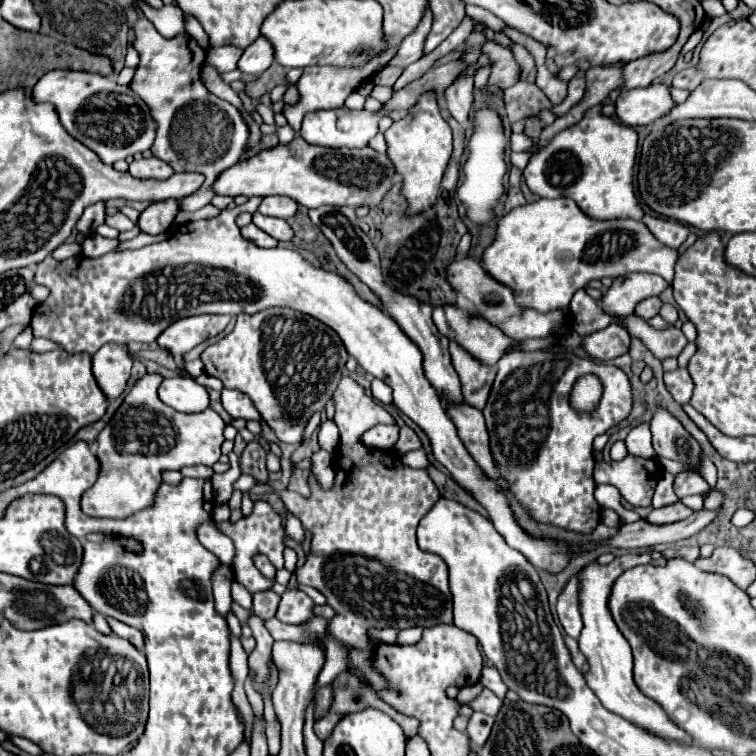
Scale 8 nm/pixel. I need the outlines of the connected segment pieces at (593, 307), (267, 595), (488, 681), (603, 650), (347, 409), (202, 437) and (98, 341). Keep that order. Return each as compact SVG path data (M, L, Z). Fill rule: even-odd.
M584 288L572 296L570 310L574 320L574 330L580 336L588 336L592 332L604 330L612 322L612 318L604 310L600 310L600 302L590 298Z
M264 590L264 592L256 592L254 594L254 614L262 620L268 620L276 614L278 610L278 602L280 602L280 596L274 592L274 590Z
M486 666L486 668L482 670L480 682L482 682L488 690L492 690L498 698L504 698L504 696L506 696L506 684L502 682L502 678L500 678L500 674L498 674L498 670L496 670L494 666Z
M626 554L626 556L614 558L610 564L590 562L588 566L584 566L578 572L578 578L580 578L580 582L578 582L580 600L578 602L580 602L582 622L584 622L578 644L580 644L580 652L586 656L586 660L590 664L586 682L594 690L594 694L600 698L600 702L604 706L608 706L608 710L620 714L622 718L628 718L630 722L636 722L638 726L644 726L644 728L652 730L652 734L660 734L662 738L676 738L680 742L692 742L692 738L684 730L680 730L676 724L672 724L670 718L664 714L664 710L654 700L644 696L638 690L638 686L634 684L630 644L618 630L618 626L608 610L608 598L610 598L612 584L616 582L616 578L638 564L648 564L650 560L652 560L650 554Z
M342 376L336 392L334 392L334 400L336 400L336 414L334 414L334 422L336 426L340 428L340 446L338 446L338 454L334 456L334 472L336 472L336 480L332 484L332 488L322 488L318 482L316 482L316 476L310 474L308 476L308 486L310 486L310 498L304 498L295 492L289 492L288 489L283 491L274 491L280 500L286 504L286 508L300 518L302 526L306 530L312 532L312 546L310 546L310 554L306 556L306 564L302 568L298 568L296 576L298 576L298 582L300 584L308 584L308 586L314 586L318 588L326 598L328 598L328 604L338 612L338 616L334 620L328 622L328 628L326 628L326 638L322 638L320 642L326 646L326 668L320 672L320 678L318 678L318 684L316 688L324 686L324 684L330 684L338 678L340 672L348 670L348 654L350 654L350 648L356 648L356 650L364 650L366 648L366 630L368 628L386 628L386 626L396 626L396 628L408 628L408 626L422 626L422 628L428 628L428 626L434 626L434 624L450 624L452 622L452 594L450 594L450 586L448 586L448 566L446 562L438 556L438 554L430 554L430 552L424 552L418 548L416 544L416 526L418 522L428 514L428 510L432 508L434 502L440 500L440 492L438 488L434 486L432 478L428 476L426 470L414 470L410 466L404 466L402 460L400 460L400 454L396 450L376 450L376 448L368 448L362 444L362 434L366 430L370 430L372 426L376 426L379 423L393 424L393 417L370 396L366 396L364 388L352 380L350 376Z
M146 374L140 378L134 388L128 392L124 398L122 406L116 410L112 420L104 426L104 430L98 434L98 448L96 448L96 458L100 462L100 474L96 484L82 494L82 512L88 516L96 518L128 518L144 508L150 508L154 504L156 490L162 484L162 472L166 470L180 470L184 466L214 466L222 452L220 446L224 442L224 420L214 412L214 410L204 410L198 414L182 414L172 410L170 406L164 406L158 398L158 386L160 386L160 374Z
M250 198L246 204L238 205L234 210L222 210L218 216L210 220L196 220L178 226L178 230L168 236L162 242L138 248L138 250L124 250L124 252L108 252L100 258L86 258L84 254L56 262L52 256L48 256L44 262L36 266L36 282L42 286L48 286L50 296L34 310L32 316L32 328L34 336L50 338L62 346L62 350L76 354L76 352L88 352L94 354L98 352L104 344L114 342L114 344L130 344L130 342L144 342L150 344L158 338L160 332L164 332L170 322L176 322L180 318L188 318L194 314L230 314L236 316L240 312L246 314L256 314L266 308L290 308L302 314L308 314L322 324L330 326L344 342L348 354L358 360L358 364L372 374L374 378L384 380L394 394L394 404L408 416L412 418L430 438L432 442L432 452L434 458L450 470L454 480L466 488L490 514L494 528L504 536L508 546L514 550L522 552L536 568L548 570L548 572L560 572L568 564L568 554L566 550L550 540L534 540L528 536L514 520L512 510L508 506L506 496L496 490L496 484L488 478L484 478L480 466L472 462L472 456L468 450L464 450L464 444L460 442L456 428L452 426L452 420L448 418L446 410L440 404L440 396L436 388L428 382L422 370L422 352L420 348L404 334L404 330L378 306L362 300L356 292L354 286L344 280L340 274L328 272L324 268L312 266L308 260L302 258L298 250L292 248L258 248L256 244L244 240L240 236L240 228L236 226L236 216L248 212L254 213L258 208L262 198Z

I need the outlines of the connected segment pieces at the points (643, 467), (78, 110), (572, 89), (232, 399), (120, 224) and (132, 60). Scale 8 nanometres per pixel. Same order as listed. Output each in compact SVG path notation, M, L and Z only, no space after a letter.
M626 456L618 462L596 461L593 478L596 484L612 484L632 506L650 506L654 480L648 468L656 468L656 460Z
M52 70L38 80L32 96L36 102L54 104L66 132L96 152L104 164L126 160L154 144L156 122L150 116L150 108L130 86L120 86L106 76L76 70Z
M576 72L576 76L568 82L568 96L566 96L558 106L554 106L554 108L552 108L552 110L554 110L554 114L558 114L558 116L566 114L574 104L578 104L578 102L582 100L584 90L586 90L584 72Z
M222 390L222 406L224 406L224 410L232 416L232 418L244 418L244 420L262 420L260 418L260 414L258 414L258 410L254 408L254 404L252 404L252 400L246 396L246 394L242 394L242 392L238 392L238 390Z
M116 212L114 216L106 216L106 224L116 228L118 232L124 232L124 230L132 230L134 228L134 222L130 222L122 212Z
M130 28L129 32L129 40L128 40L128 49L127 54L125 56L125 67L135 68L139 63L139 54L133 47L133 41L135 36L133 34L132 29Z

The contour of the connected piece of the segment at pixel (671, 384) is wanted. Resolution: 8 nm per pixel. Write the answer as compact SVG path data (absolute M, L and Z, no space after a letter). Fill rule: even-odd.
M678 368L674 372L666 372L664 374L664 382L666 382L668 392L672 392L672 396L676 398L676 402L681 405L690 402L694 384L686 368Z

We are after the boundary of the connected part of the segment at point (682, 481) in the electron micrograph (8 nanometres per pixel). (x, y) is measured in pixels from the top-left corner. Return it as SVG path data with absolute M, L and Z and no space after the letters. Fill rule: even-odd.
M684 472L684 474L676 476L674 492L676 492L678 498L690 496L690 494L702 494L702 492L708 492L708 490L710 490L708 482L698 472Z

